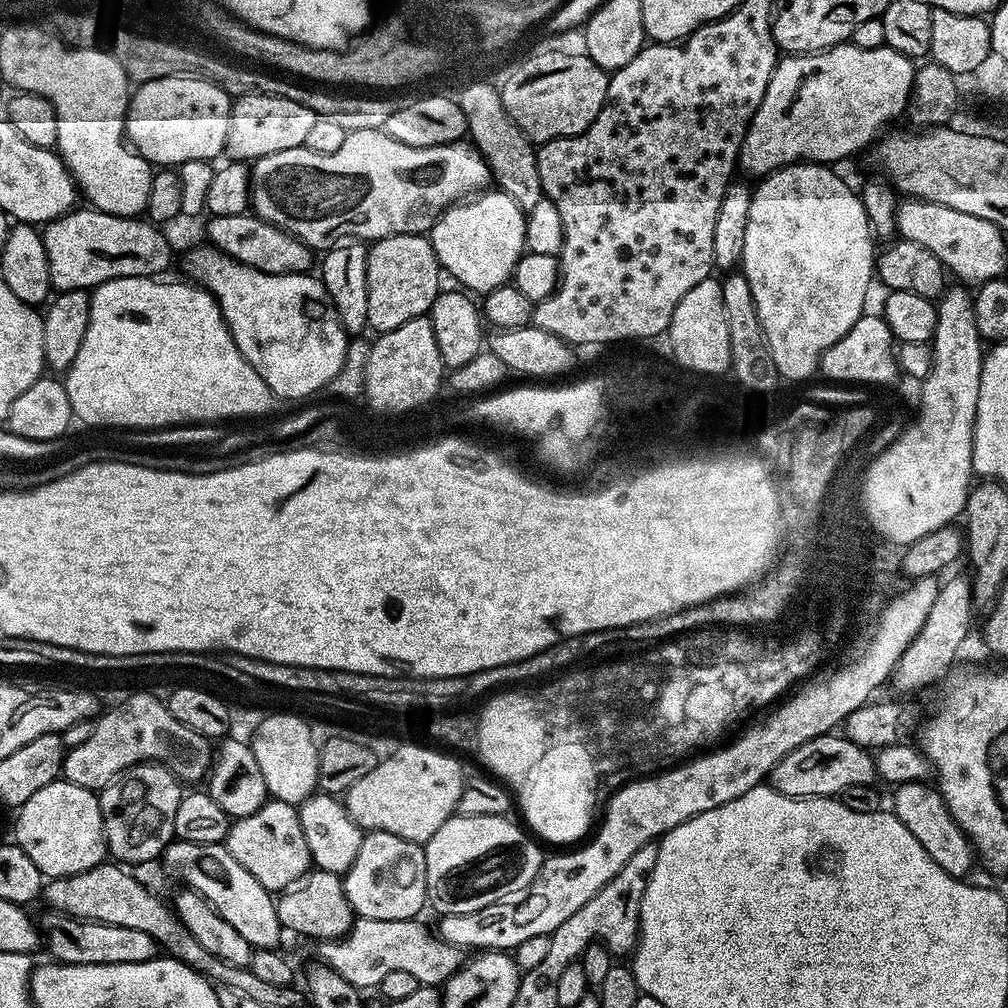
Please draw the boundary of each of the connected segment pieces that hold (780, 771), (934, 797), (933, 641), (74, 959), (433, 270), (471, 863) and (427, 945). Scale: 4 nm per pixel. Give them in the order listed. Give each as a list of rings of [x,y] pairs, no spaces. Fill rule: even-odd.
[[[828,733],[803,743],[782,758],[769,776],[769,783],[777,792],[796,799],[816,796],[839,797],[842,790],[863,784],[875,785],[876,762],[871,751],[859,748],[843,734]]]
[[[906,782],[895,785],[896,792],[890,796],[890,808],[896,817],[922,842],[922,850],[946,870],[946,874],[957,878],[967,877],[967,872],[972,868],[972,856],[974,860],[974,849],[972,841],[958,826],[958,822],[950,814],[946,802],[941,798],[939,791],[928,782]]]
[[[967,575],[952,576],[948,581],[945,579],[938,590],[938,598],[934,598],[934,606],[930,606],[926,622],[922,622],[922,630],[918,630],[914,642],[906,646],[902,658],[896,663],[896,669],[890,677],[891,687],[896,687],[900,692],[916,692],[935,680],[938,682],[947,677],[968,636],[972,612],[974,613],[971,579]]]
[[[55,910],[45,911],[44,917],[39,917],[38,927],[42,933],[42,944],[53,961],[58,964],[73,964],[74,966],[90,966],[91,964],[129,964],[130,962],[146,962],[157,959],[158,945],[146,930],[130,930],[130,926],[110,926],[106,922],[79,920],[76,916],[65,916]]]
[[[398,234],[397,236],[387,236],[375,241],[368,248],[368,265],[366,266],[368,328],[371,331],[374,330],[373,333],[376,334],[398,330],[398,326],[402,326],[419,316],[431,313],[432,304],[442,291],[440,276],[442,277],[442,269],[432,249],[432,241],[427,235]]]
[[[453,814],[438,834],[423,845],[427,903],[436,914],[474,914],[474,910],[482,910],[482,906],[523,893],[532,885],[532,879],[540,873],[541,845],[517,824],[511,824],[504,816]]]
[[[360,918],[340,940],[325,940],[319,945],[319,959],[359,990],[379,989],[390,970],[406,970],[422,986],[440,986],[465,963],[466,956],[455,944],[447,944],[419,919],[379,920]]]

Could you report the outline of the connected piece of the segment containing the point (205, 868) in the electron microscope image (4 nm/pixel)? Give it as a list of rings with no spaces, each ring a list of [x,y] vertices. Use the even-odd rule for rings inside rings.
[[[173,839],[164,849],[162,863],[170,879],[177,880],[187,891],[206,898],[217,914],[226,918],[226,922],[230,922],[230,926],[234,926],[234,930],[238,930],[238,934],[242,934],[253,949],[281,947],[282,929],[273,893],[268,892],[266,886],[262,886],[262,882],[258,882],[258,878],[254,878],[254,874],[250,874],[250,870],[246,870],[246,866],[242,866],[242,862],[238,862],[238,858],[234,858],[224,844],[199,844]]]

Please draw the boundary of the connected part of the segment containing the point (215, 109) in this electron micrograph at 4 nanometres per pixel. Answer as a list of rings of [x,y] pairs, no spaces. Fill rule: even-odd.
[[[167,76],[143,81],[137,88],[140,89],[137,92],[135,89],[131,93],[128,102],[126,136],[131,147],[145,160],[156,166],[179,166],[191,160],[212,162],[219,152],[223,153],[227,149],[230,114],[234,100],[217,84],[193,76]]]

